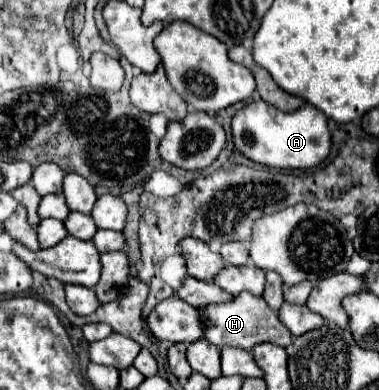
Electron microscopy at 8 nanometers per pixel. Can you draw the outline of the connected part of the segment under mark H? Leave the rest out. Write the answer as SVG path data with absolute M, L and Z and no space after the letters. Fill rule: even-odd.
M240 293L238 297L234 297L234 301L230 303L220 303L220 305L208 305L202 309L204 313L204 337L208 341L212 341L216 347L224 347L224 345L232 345L232 347L240 347L240 349L252 349L258 343L274 343L280 347L288 347L292 345L292 335L288 333L288 329L284 329L284 325L278 319L278 313L274 309L268 307L268 303L262 297L256 297L252 293Z

